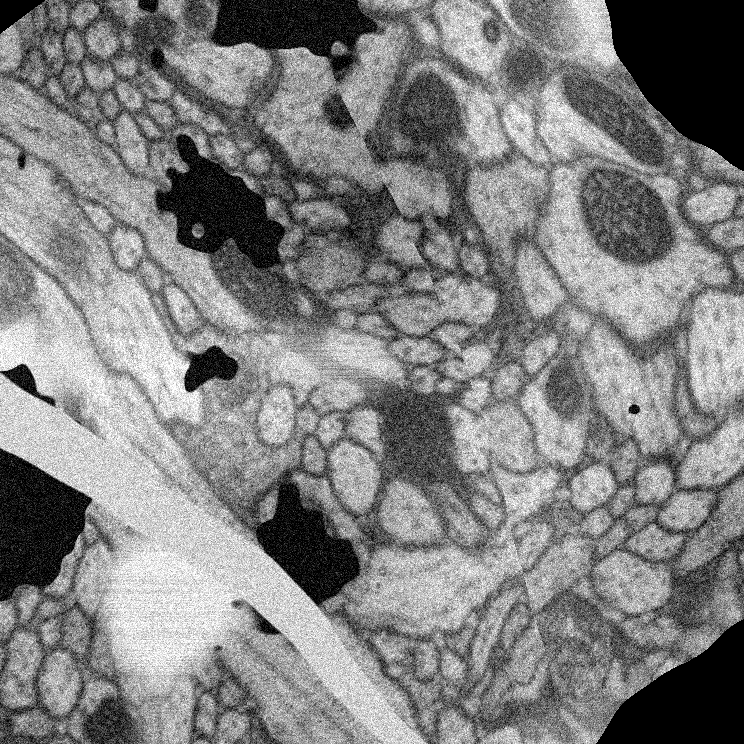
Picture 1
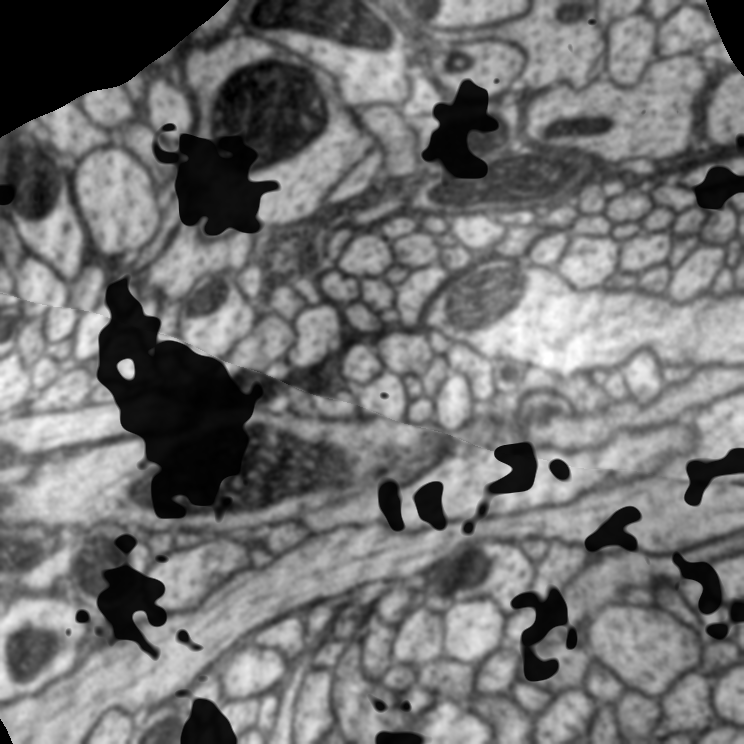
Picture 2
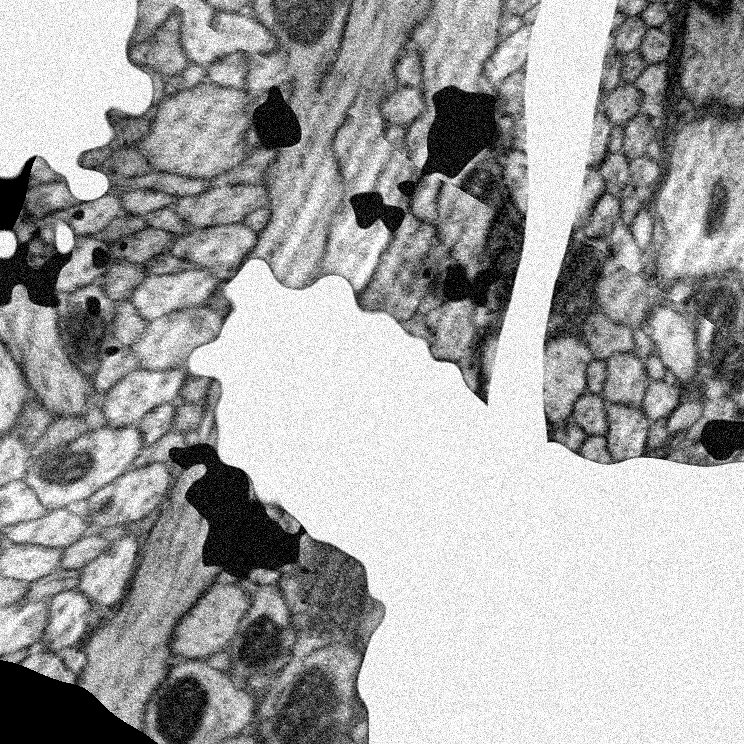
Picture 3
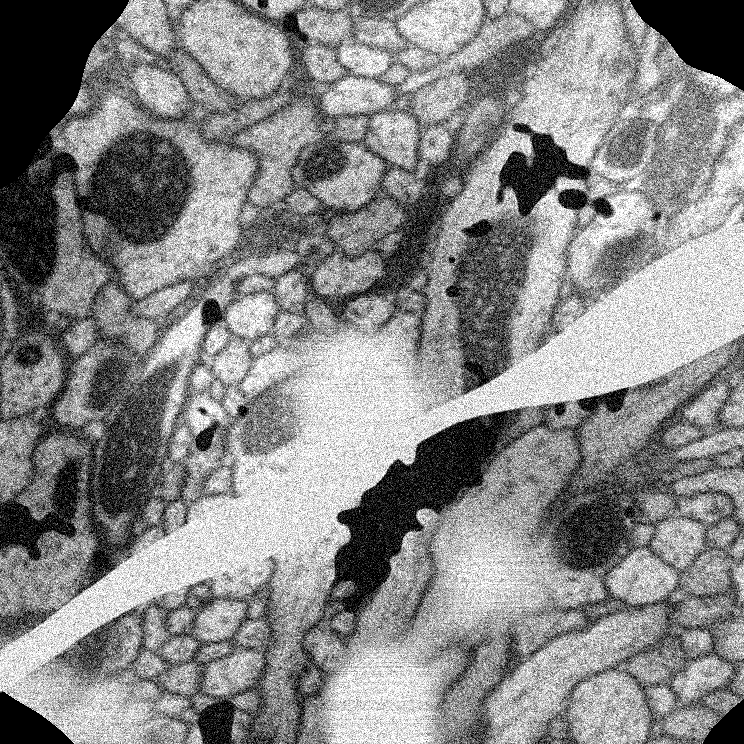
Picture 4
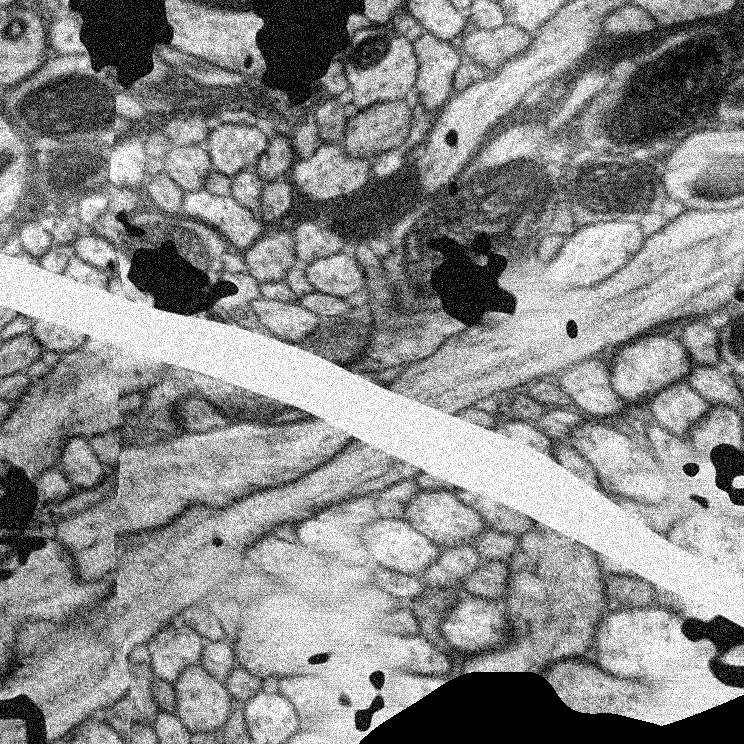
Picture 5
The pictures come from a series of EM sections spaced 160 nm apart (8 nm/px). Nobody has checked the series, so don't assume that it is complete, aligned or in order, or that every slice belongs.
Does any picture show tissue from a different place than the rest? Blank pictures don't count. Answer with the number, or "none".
none

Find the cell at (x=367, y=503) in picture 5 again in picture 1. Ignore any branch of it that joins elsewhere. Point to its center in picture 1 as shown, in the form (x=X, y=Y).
(x=94, y=569)

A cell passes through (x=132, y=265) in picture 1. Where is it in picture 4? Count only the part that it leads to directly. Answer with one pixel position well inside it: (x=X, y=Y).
(x=327, y=652)

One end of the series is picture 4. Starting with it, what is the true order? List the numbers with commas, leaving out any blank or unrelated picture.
4, 2, 5, 3, 1

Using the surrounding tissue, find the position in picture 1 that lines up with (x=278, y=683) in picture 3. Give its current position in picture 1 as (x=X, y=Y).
(x=514, y=694)

